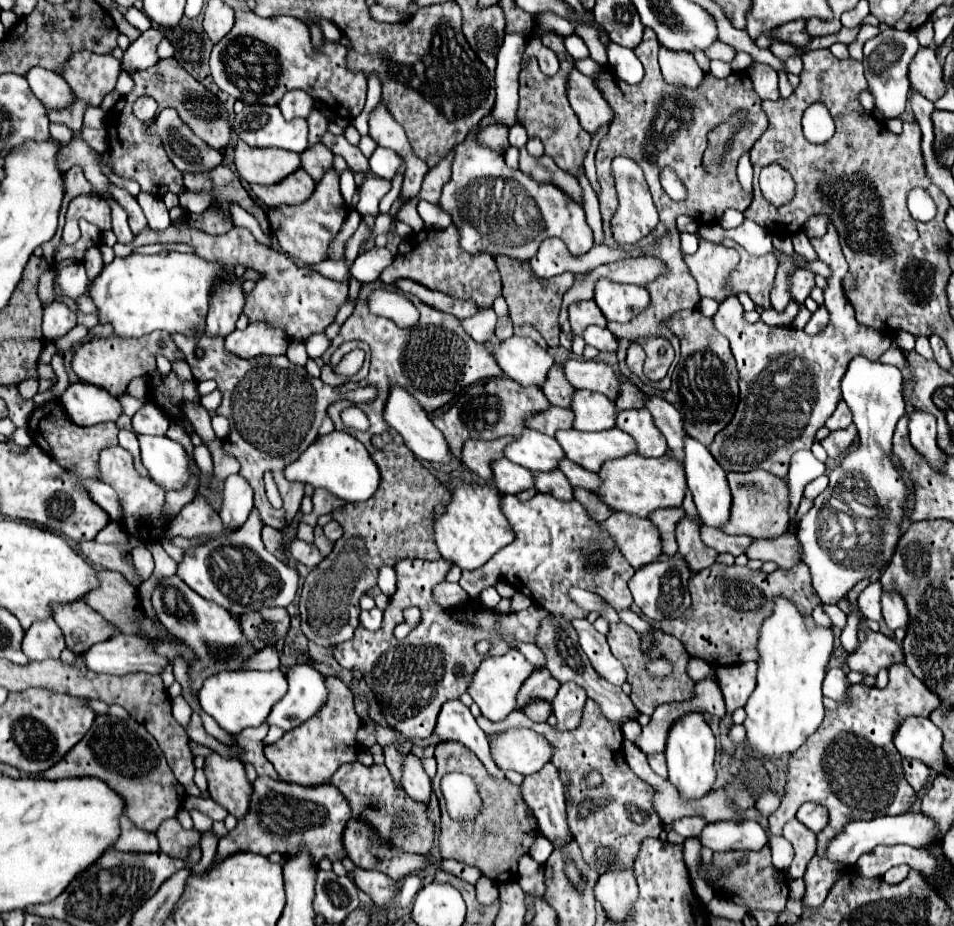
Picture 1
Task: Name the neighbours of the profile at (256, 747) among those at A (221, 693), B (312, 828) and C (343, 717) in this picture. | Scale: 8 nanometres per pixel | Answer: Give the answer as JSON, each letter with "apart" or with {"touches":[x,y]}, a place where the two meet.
{"A":{"touches":[249,727]},"B":{"touches":[269,777]},"C":{"touches":[271,763]}}

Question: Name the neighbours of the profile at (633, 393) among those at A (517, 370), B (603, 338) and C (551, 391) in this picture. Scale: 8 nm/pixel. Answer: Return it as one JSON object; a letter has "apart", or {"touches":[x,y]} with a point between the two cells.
{"A":"apart","B":"apart","C":"apart"}

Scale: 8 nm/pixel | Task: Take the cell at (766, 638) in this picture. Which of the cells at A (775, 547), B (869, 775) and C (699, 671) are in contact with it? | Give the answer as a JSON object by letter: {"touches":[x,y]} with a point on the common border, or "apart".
{"A":"apart","B":{"touches":[815,730]},"C":"apart"}

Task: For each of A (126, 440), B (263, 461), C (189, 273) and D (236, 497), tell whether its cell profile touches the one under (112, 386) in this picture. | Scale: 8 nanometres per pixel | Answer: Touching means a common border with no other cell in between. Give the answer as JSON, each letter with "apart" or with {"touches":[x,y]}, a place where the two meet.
{"A":"apart","B":{"touches":[177,347]},"C":{"touches":[144,335]},"D":"apart"}

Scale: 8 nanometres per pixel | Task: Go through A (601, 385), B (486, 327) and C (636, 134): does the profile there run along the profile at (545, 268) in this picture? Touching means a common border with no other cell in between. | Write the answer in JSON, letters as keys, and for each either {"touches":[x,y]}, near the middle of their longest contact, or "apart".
{"A":"apart","B":"apart","C":{"touches":[609,246]}}

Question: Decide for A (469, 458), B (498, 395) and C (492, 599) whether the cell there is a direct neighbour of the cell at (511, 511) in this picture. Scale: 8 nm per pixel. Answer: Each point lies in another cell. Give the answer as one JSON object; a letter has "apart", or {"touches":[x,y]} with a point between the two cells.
{"A":"apart","B":"apart","C":{"touches":[486,587]}}

